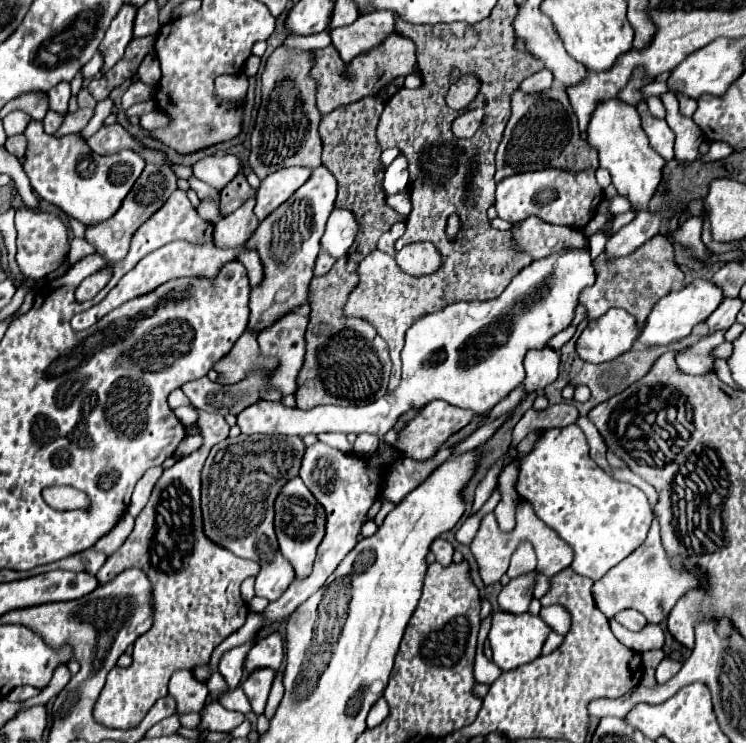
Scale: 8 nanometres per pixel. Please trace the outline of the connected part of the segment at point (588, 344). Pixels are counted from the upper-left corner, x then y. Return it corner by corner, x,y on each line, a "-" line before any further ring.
609,309
603,317
589,321
577,341
577,353
587,363
605,363
629,351
639,337
635,317
623,309

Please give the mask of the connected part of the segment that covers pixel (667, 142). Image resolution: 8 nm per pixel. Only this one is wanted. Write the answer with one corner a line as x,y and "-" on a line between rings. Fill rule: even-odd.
641,103
639,105
639,115
641,115
641,127
649,137
649,145
665,159
671,161
673,159
673,143
675,143
675,133
671,131
671,127
667,125
667,121
663,119
655,119
647,105

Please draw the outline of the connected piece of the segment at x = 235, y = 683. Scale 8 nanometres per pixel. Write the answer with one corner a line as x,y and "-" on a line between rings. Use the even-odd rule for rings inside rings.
257,633
253,635
251,641
235,647
235,649
231,649
231,651
225,651
223,657
219,659
217,669
219,669
219,673
223,675
223,679
225,679
225,683
227,683
229,689
239,687
239,683
241,683
241,679
243,679
243,661
245,661
245,655
247,655
247,651
249,651
255,643
257,643

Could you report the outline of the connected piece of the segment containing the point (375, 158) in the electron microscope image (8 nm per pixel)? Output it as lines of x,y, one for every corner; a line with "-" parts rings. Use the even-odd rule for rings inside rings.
379,95
363,97
351,105
343,105
321,117
319,135
323,139
323,165
335,175
339,183
335,207
343,207
355,213
359,221
359,233
355,239
355,249
361,255
369,255
377,247
377,239
391,229
397,221
407,221
385,203
385,191
381,187
385,167
381,163
381,147
375,137
379,115
385,107
385,101

